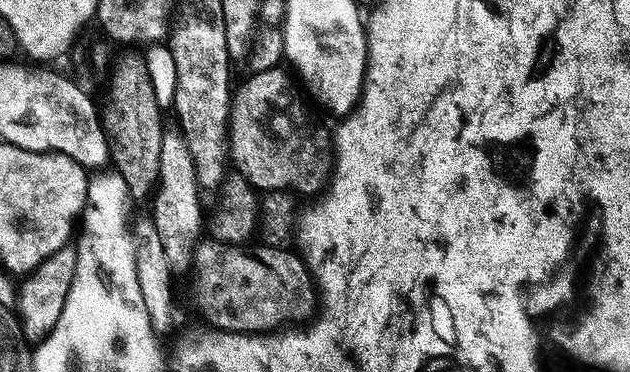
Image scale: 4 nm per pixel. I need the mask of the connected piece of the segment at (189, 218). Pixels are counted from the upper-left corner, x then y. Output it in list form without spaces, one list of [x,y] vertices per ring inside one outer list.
[[[164,133],[159,161],[159,185],[155,187],[149,217],[157,228],[157,236],[161,236],[161,248],[165,248],[165,260],[172,275],[175,276],[185,273],[186,270],[188,273],[195,261],[195,248],[201,238],[198,193],[200,194],[199,185],[195,179],[195,169],[187,145],[178,133]]]

